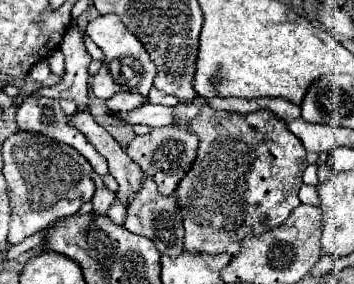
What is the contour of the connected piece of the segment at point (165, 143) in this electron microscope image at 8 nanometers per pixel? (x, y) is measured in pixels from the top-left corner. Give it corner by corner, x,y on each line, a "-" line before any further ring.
168,126
168,128
156,128
146,136
136,136
128,144
128,156
158,184
158,190
162,194
172,194
176,184
186,176
188,168
192,168
196,160
200,138
194,132
188,132
180,126

